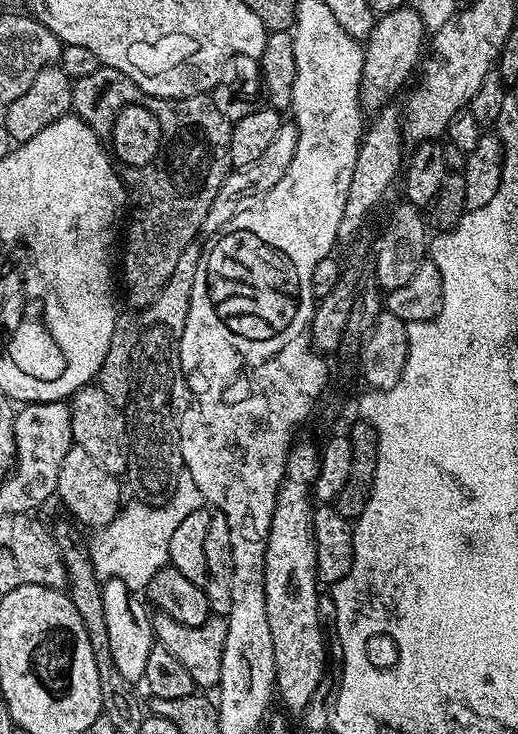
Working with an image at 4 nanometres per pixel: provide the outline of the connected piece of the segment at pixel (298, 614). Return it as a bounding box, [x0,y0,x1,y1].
[264,443,326,718]

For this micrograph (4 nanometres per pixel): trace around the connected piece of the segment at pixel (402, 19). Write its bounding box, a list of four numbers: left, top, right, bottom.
[360,6,426,114]

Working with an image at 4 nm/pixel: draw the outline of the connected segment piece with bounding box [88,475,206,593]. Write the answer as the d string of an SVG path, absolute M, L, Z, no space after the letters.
M185 475L167 500L157 505L139 503L125 503L120 513L106 527L99 529L88 544L88 554L97 577L126 582L128 589L135 593L147 589L154 573L168 564L174 529L187 515L194 514L194 510L205 507L206 501L198 486L194 486L194 478Z

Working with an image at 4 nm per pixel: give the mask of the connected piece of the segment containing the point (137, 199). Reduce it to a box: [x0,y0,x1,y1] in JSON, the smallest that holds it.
[72,66,233,310]

